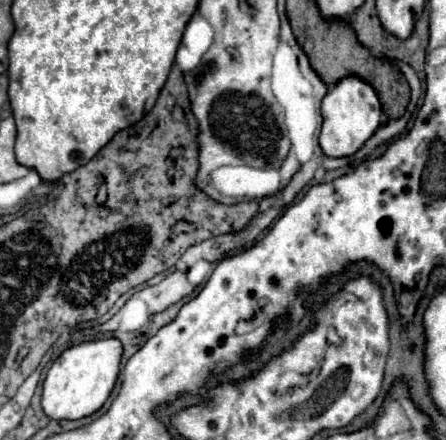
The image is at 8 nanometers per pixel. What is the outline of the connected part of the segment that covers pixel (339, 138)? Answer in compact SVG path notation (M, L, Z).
M353 76L343 78L333 88L329 88L321 104L321 114L323 114L323 128L319 144L323 152L331 158L345 158L355 154L381 126L381 102L375 90L367 82Z

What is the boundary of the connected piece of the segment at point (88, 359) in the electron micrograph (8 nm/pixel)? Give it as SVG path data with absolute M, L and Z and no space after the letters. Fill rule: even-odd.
M117 338L83 342L67 348L49 368L43 382L43 412L51 420L81 420L95 414L109 398L121 364L121 342Z

